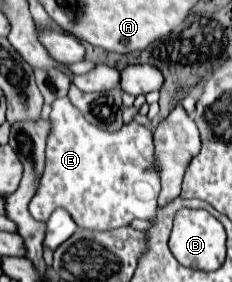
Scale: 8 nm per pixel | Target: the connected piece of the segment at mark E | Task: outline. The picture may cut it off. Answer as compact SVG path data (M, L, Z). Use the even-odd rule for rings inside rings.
M67 97L57 99L53 103L53 111L49 119L51 119L51 133L47 139L45 175L29 205L29 211L37 221L47 221L57 207L65 207L81 229L95 229L95 231L117 229L117 227L129 225L135 219L151 221L155 217L157 195L161 185L159 185L157 173L153 173L153 167L151 167L153 137L145 125L131 121L131 123L125 123L117 133L97 129L95 125L83 119L83 115L71 105Z

